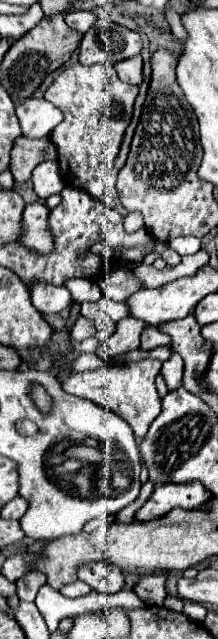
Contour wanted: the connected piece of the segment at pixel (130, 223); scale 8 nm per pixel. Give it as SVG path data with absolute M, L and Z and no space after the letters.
M128 213L128 215L124 217L124 229L126 229L128 233L134 233L134 231L138 231L138 229L142 229L142 227L144 227L144 223L142 223L140 215Z

